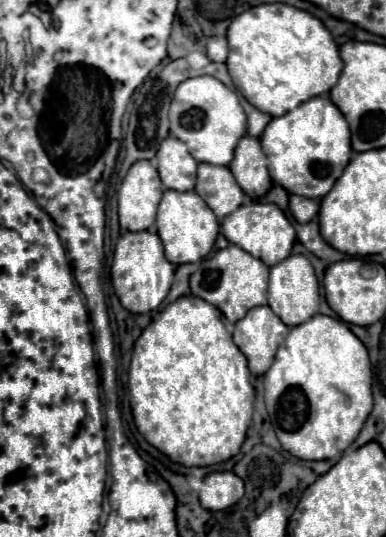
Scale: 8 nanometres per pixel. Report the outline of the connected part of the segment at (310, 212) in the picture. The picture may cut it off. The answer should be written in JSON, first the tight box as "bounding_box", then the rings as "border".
{"bounding_box":[290,195,320,223],"border":[[[290,195],[290,213],[298,223],[308,223],[318,215],[320,203],[316,199],[304,199],[300,195]]]}

